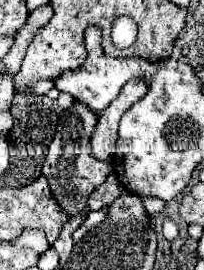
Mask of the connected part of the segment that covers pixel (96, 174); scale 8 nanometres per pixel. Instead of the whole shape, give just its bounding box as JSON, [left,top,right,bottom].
[43,103,113,217]

